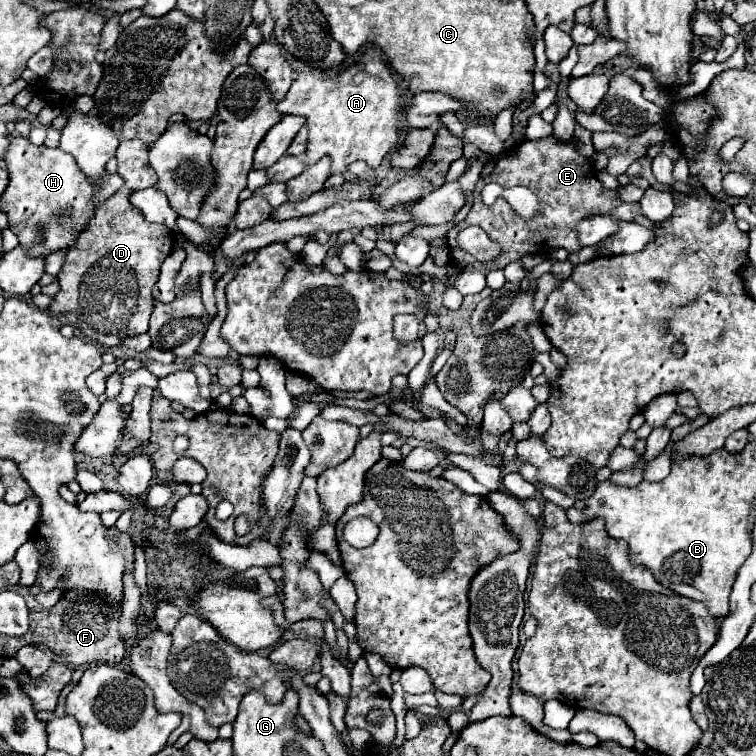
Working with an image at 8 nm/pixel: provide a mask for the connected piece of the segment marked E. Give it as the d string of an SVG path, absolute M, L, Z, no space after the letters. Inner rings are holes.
M546 136L540 140L524 140L518 146L514 146L514 152L506 154L496 162L496 168L492 170L492 174L488 174L478 182L474 192L474 206L464 220L464 226L480 226L490 236L492 242L500 244L502 254L494 262L472 262L472 254L464 252L456 244L460 226L452 228L446 240L452 246L450 248L452 260L460 270L468 270L474 266L476 270L486 274L488 270L504 268L506 264L518 260L520 254L544 254L556 248L566 248L568 254L580 252L582 244L578 242L578 224L584 218L608 214L620 204L622 204L622 198L618 190L604 190L604 186L600 184L600 180L592 170L592 162L584 158L572 142L562 142L554 136ZM488 182L500 182L504 188L520 186L528 182L528 188L532 188L532 192L540 200L538 216L534 216L532 220L522 220L512 210L512 206L508 206L504 198L498 198L492 206L484 206L484 202L480 200L480 192Z

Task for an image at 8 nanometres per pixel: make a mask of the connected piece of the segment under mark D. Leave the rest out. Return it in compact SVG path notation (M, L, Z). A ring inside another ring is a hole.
M142 140L120 142L120 146L116 150L116 160L118 160L118 174L126 180L126 184L122 186L122 190L118 190L114 196L110 196L104 204L100 204L96 208L96 212L90 218L88 226L82 230L76 244L66 254L64 266L58 272L60 292L54 296L54 302L50 306L50 310L54 310L54 312L66 312L66 310L76 312L76 316L78 316L76 326L80 328L80 332L88 340L94 340L94 342L102 344L104 348L122 346L122 342L128 336L148 332L148 318L150 318L150 312L152 312L152 306L154 306L152 288L158 282L162 260L174 248L174 234L162 224L146 222L144 216L140 214L140 210L136 210L128 202L130 192L142 190L142 188L148 188L148 186L156 184L156 174L148 164L148 148L146 148L146 144Z

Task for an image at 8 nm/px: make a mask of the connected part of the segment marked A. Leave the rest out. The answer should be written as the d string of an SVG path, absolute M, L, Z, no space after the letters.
M368 44L366 50L358 52L356 62L346 66L342 74L328 76L324 70L312 66L296 72L286 98L276 104L276 110L306 118L306 164L316 164L322 156L330 156L332 172L338 174L342 174L354 160L364 160L370 168L376 168L396 146L404 116L400 114L400 86L374 44Z

